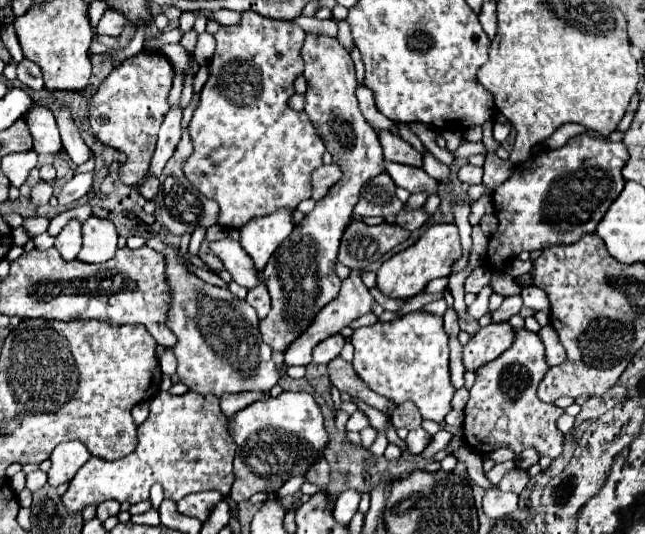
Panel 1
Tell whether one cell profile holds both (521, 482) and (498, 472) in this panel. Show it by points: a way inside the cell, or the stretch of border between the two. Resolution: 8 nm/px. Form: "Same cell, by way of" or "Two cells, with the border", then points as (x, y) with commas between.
Two cells, with the border (497, 486), (503, 480), (503, 477), (507, 475), (507, 473), (512, 472), (512, 470), (516, 469), (516, 466), (518, 466)

